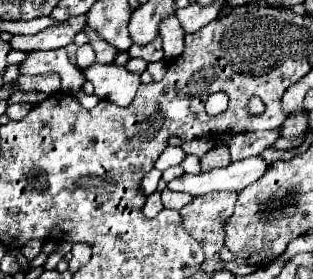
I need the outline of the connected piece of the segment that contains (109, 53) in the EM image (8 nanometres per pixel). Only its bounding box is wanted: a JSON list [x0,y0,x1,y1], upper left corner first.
[84,26,118,64]

